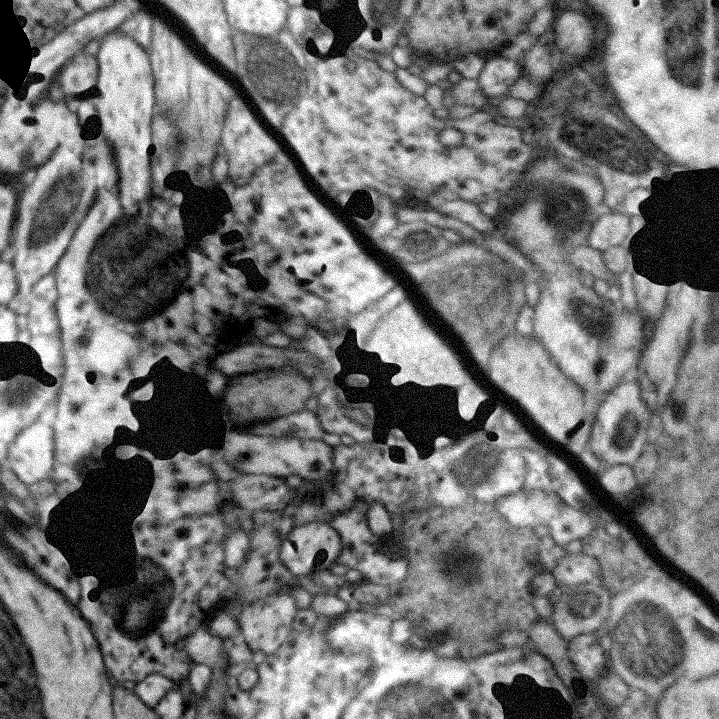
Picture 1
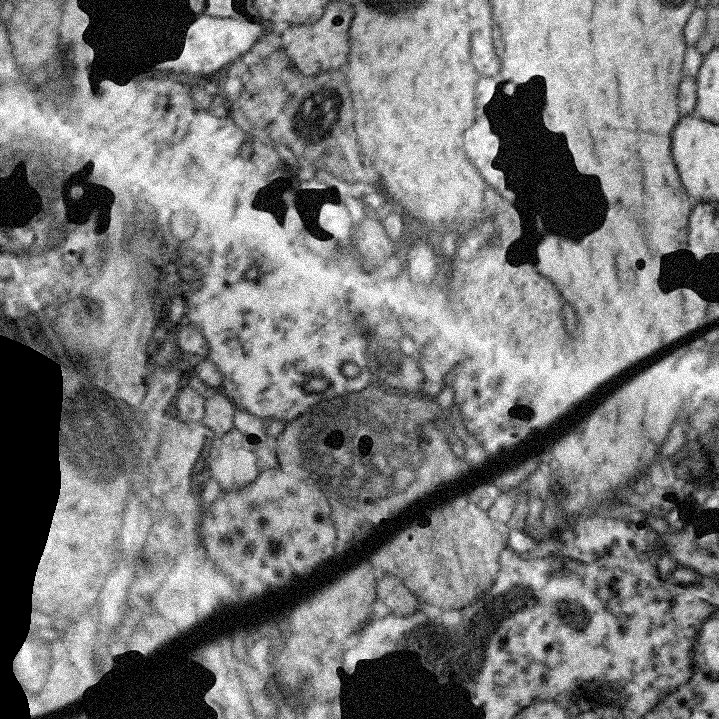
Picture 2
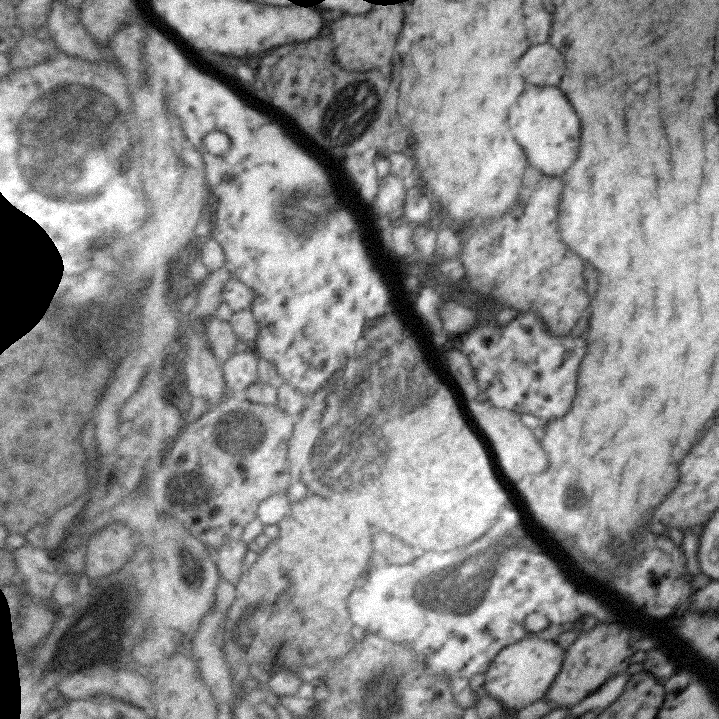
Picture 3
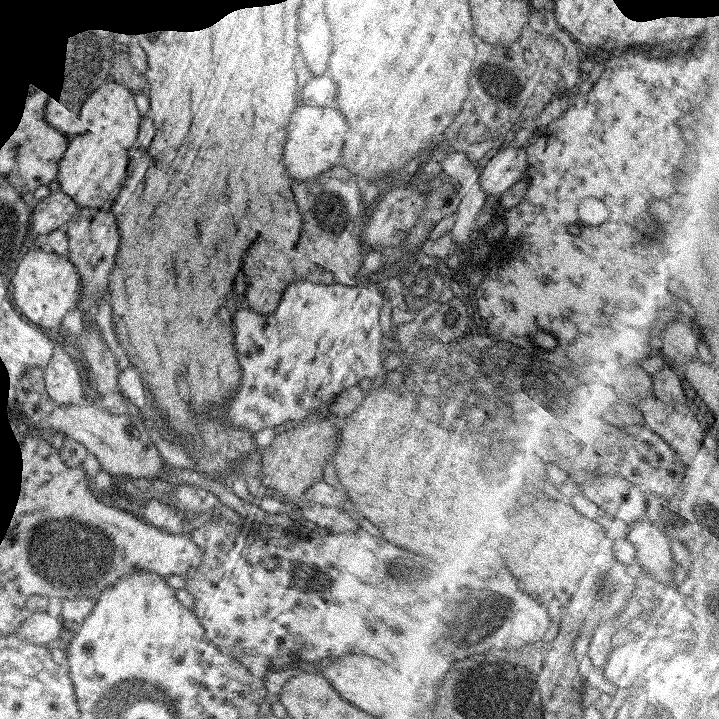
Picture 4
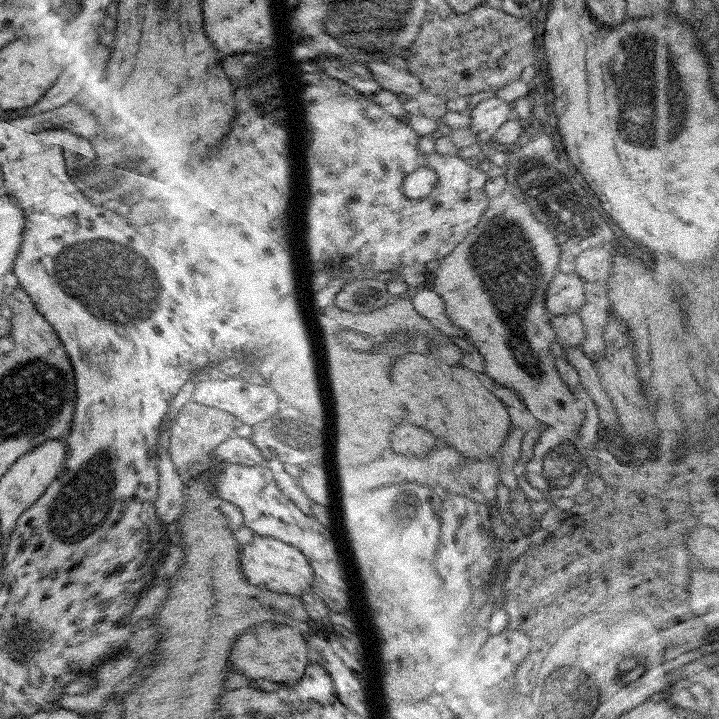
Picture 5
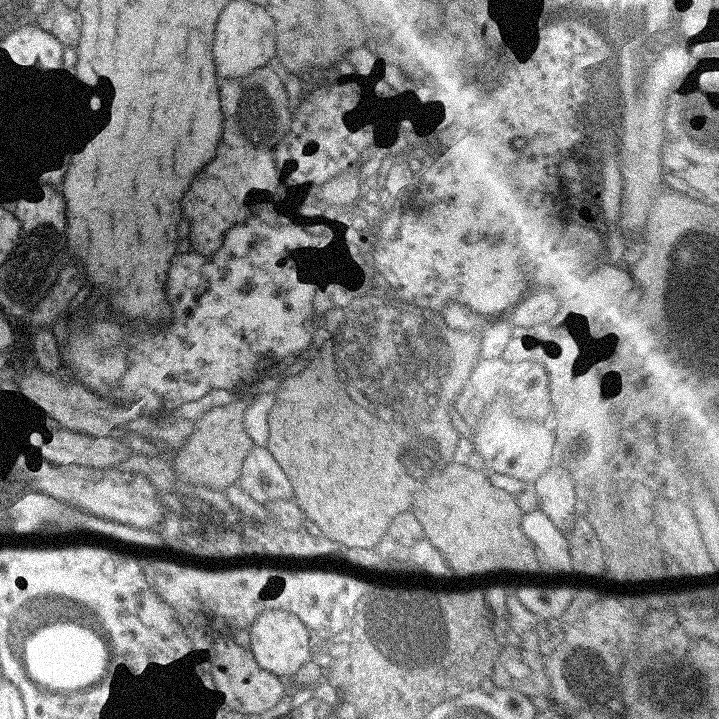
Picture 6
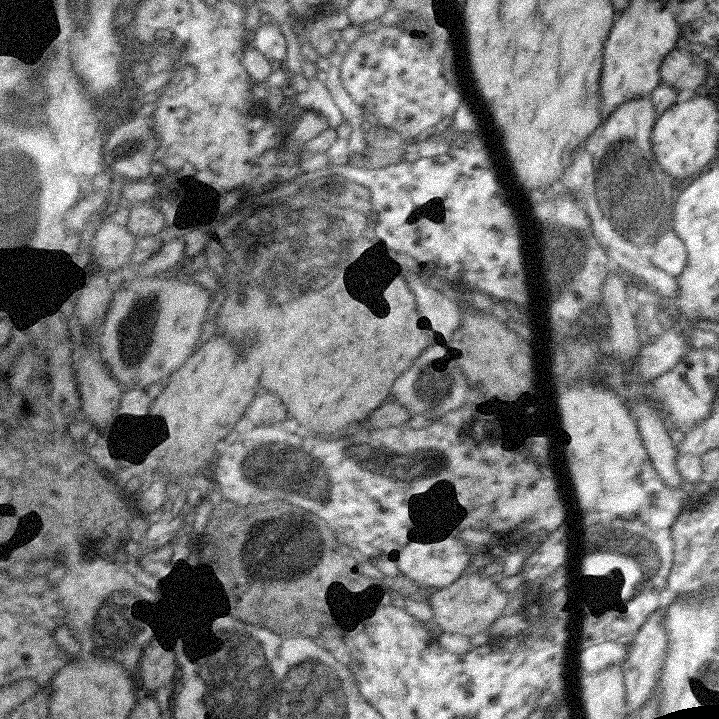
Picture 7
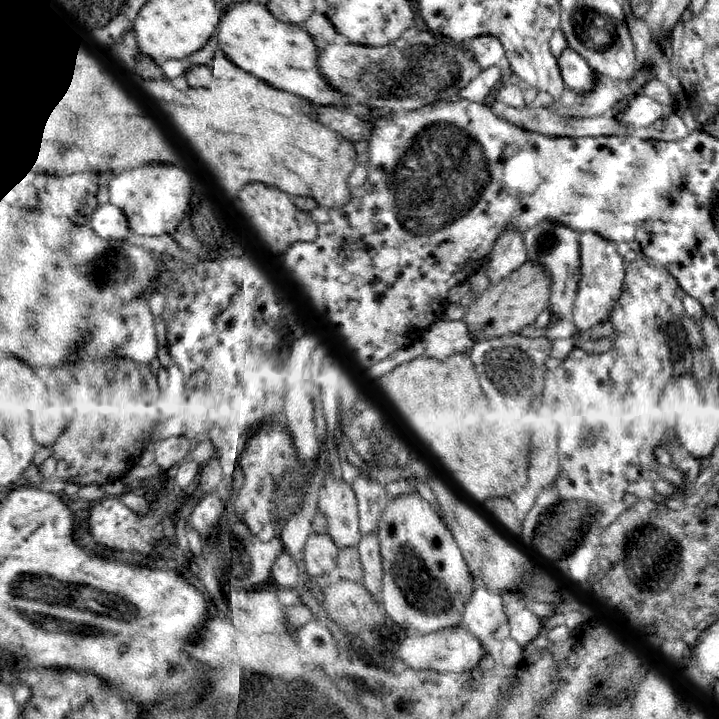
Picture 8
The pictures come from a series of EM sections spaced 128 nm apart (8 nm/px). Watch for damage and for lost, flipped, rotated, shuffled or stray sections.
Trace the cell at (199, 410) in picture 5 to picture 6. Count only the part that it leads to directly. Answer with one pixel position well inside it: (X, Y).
(214, 452)

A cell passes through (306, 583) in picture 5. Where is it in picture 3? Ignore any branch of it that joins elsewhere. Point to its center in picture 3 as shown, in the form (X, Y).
(521, 675)

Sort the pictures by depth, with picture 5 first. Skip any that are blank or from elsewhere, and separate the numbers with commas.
5, 1, 8, 7, 6, 4, 2, 3

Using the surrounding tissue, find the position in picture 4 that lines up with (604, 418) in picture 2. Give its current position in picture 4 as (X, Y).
(209, 430)

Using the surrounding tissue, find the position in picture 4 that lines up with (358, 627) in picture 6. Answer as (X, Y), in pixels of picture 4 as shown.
(441, 695)

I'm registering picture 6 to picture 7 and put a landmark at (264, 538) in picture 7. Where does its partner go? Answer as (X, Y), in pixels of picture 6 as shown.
(419, 605)

